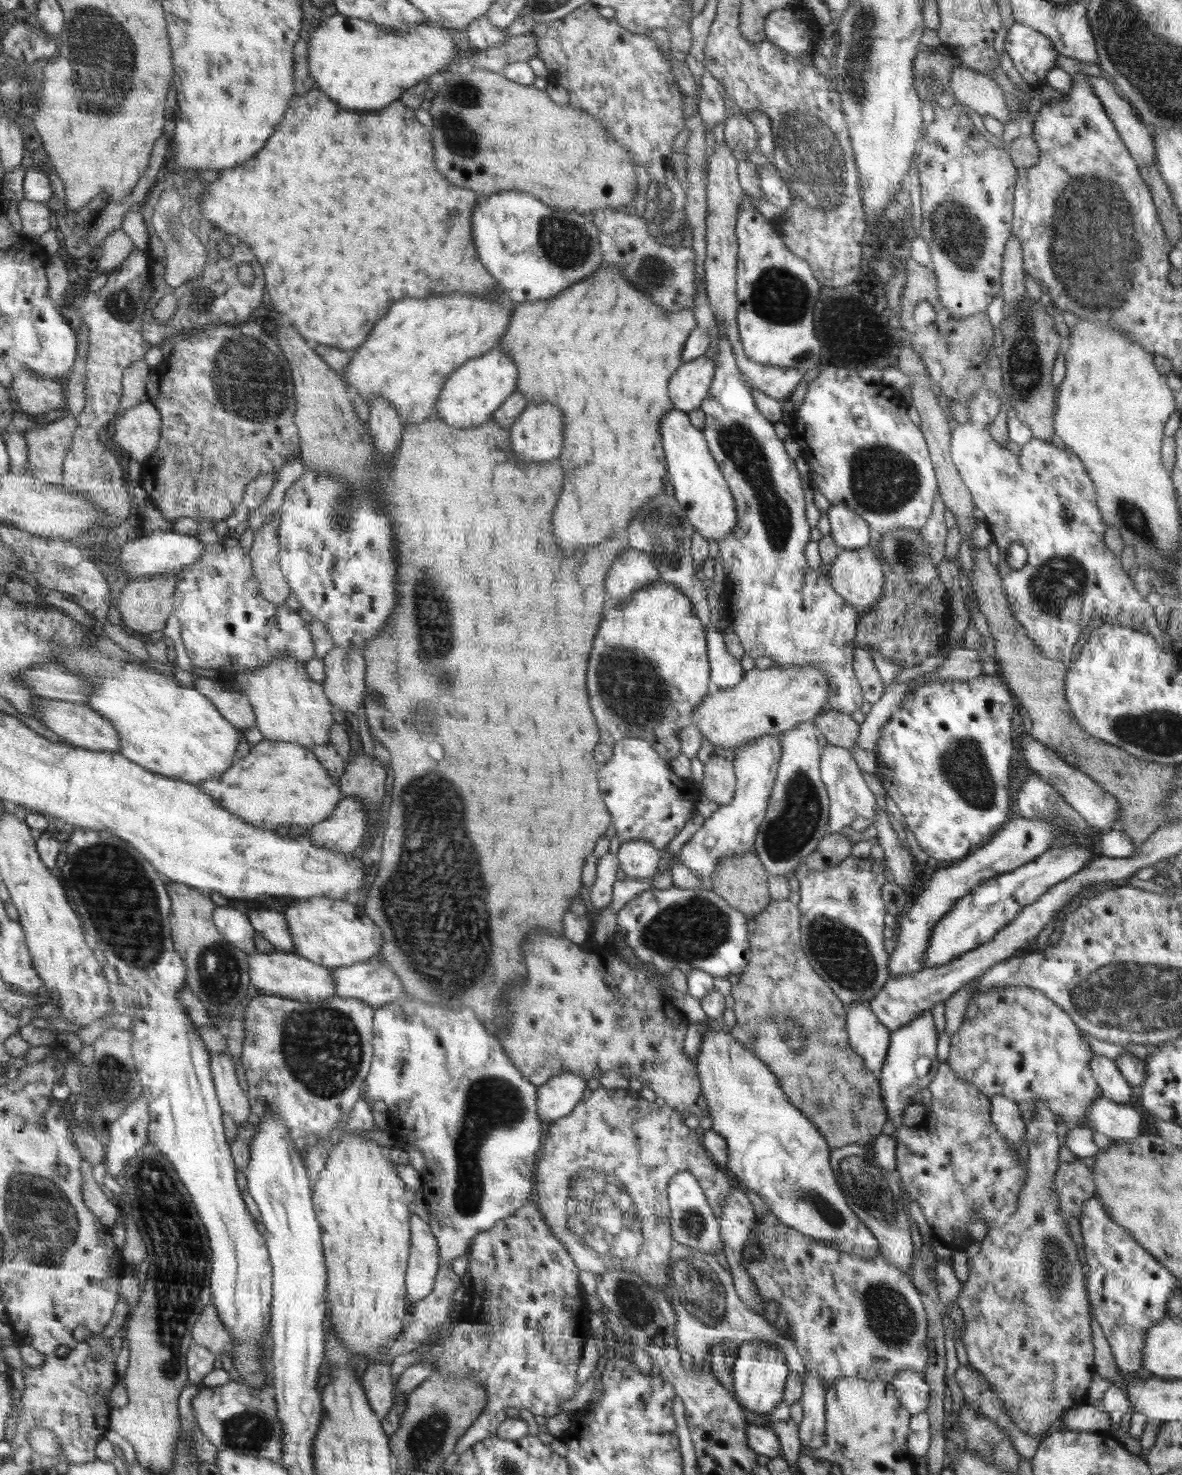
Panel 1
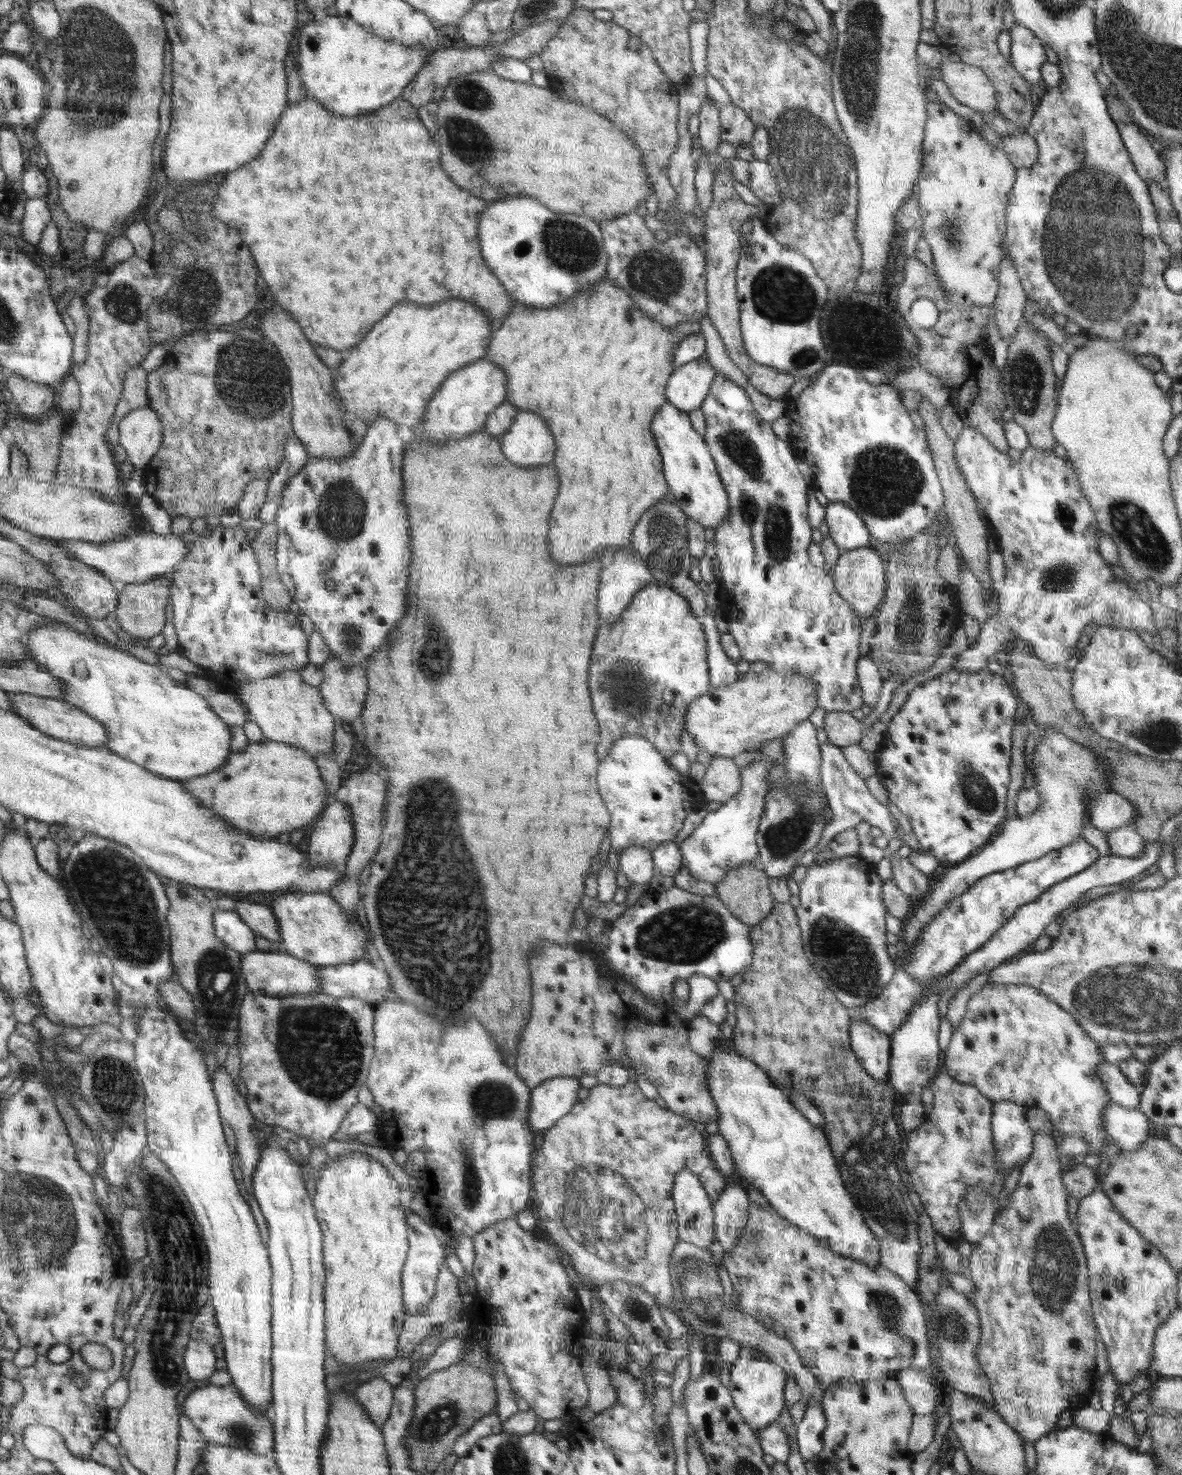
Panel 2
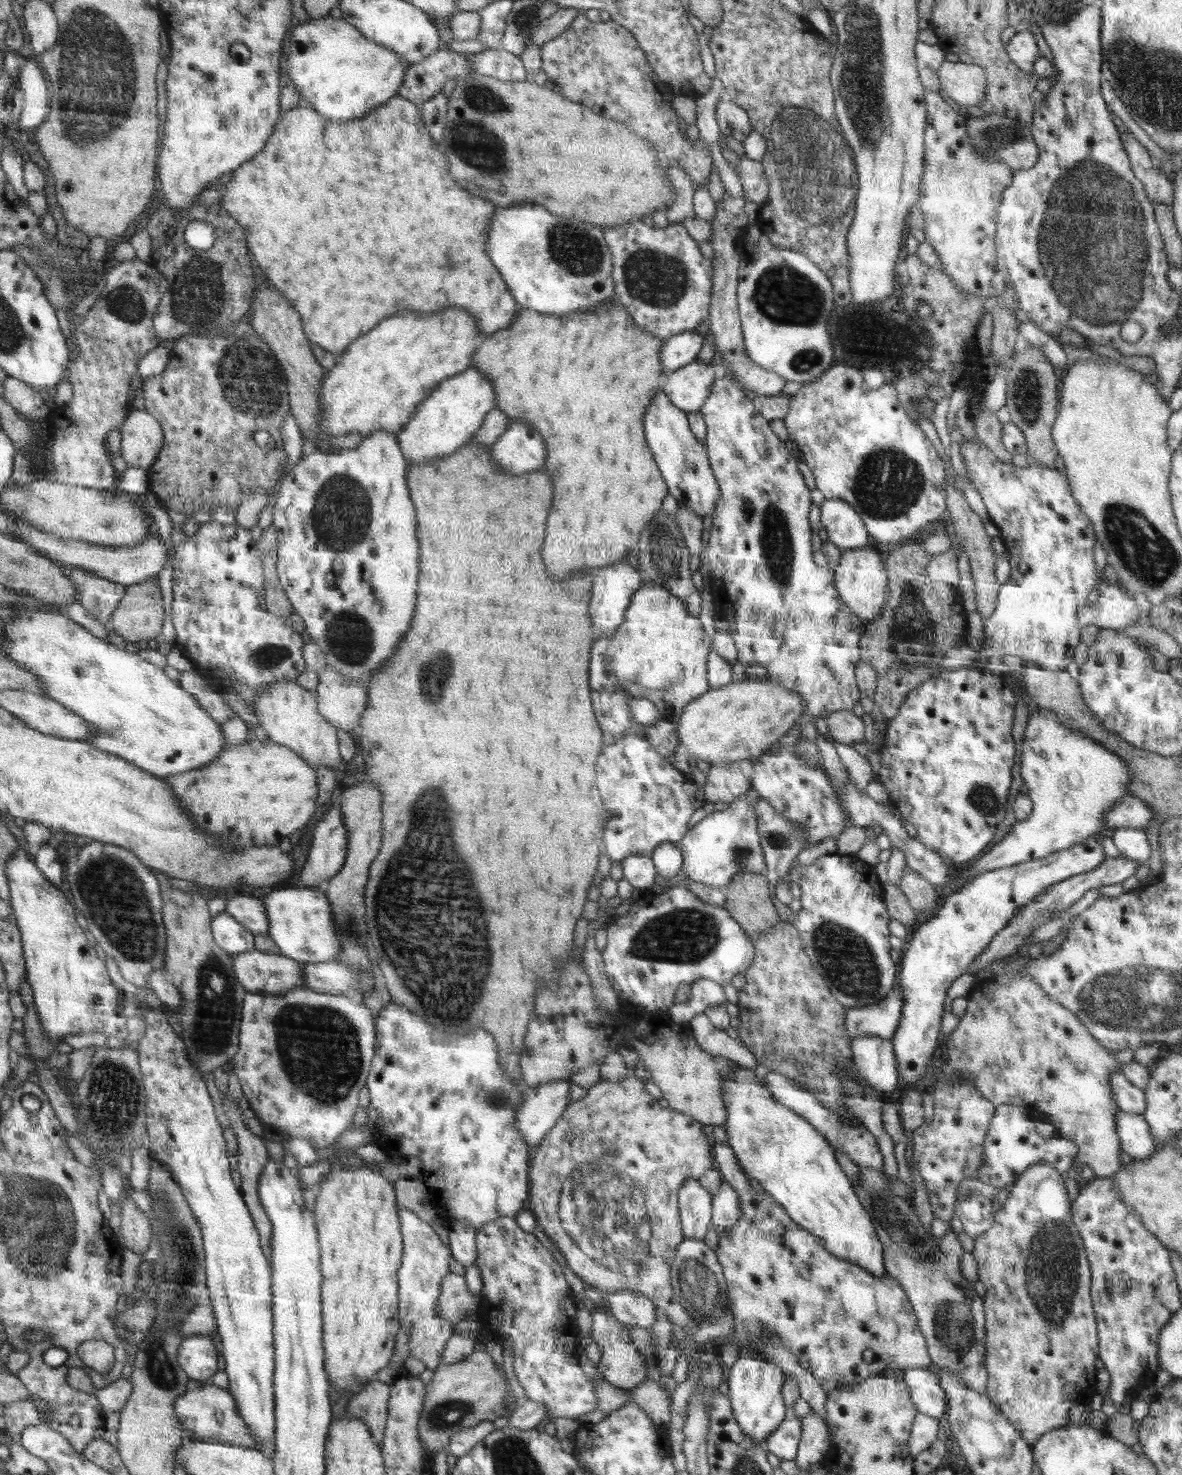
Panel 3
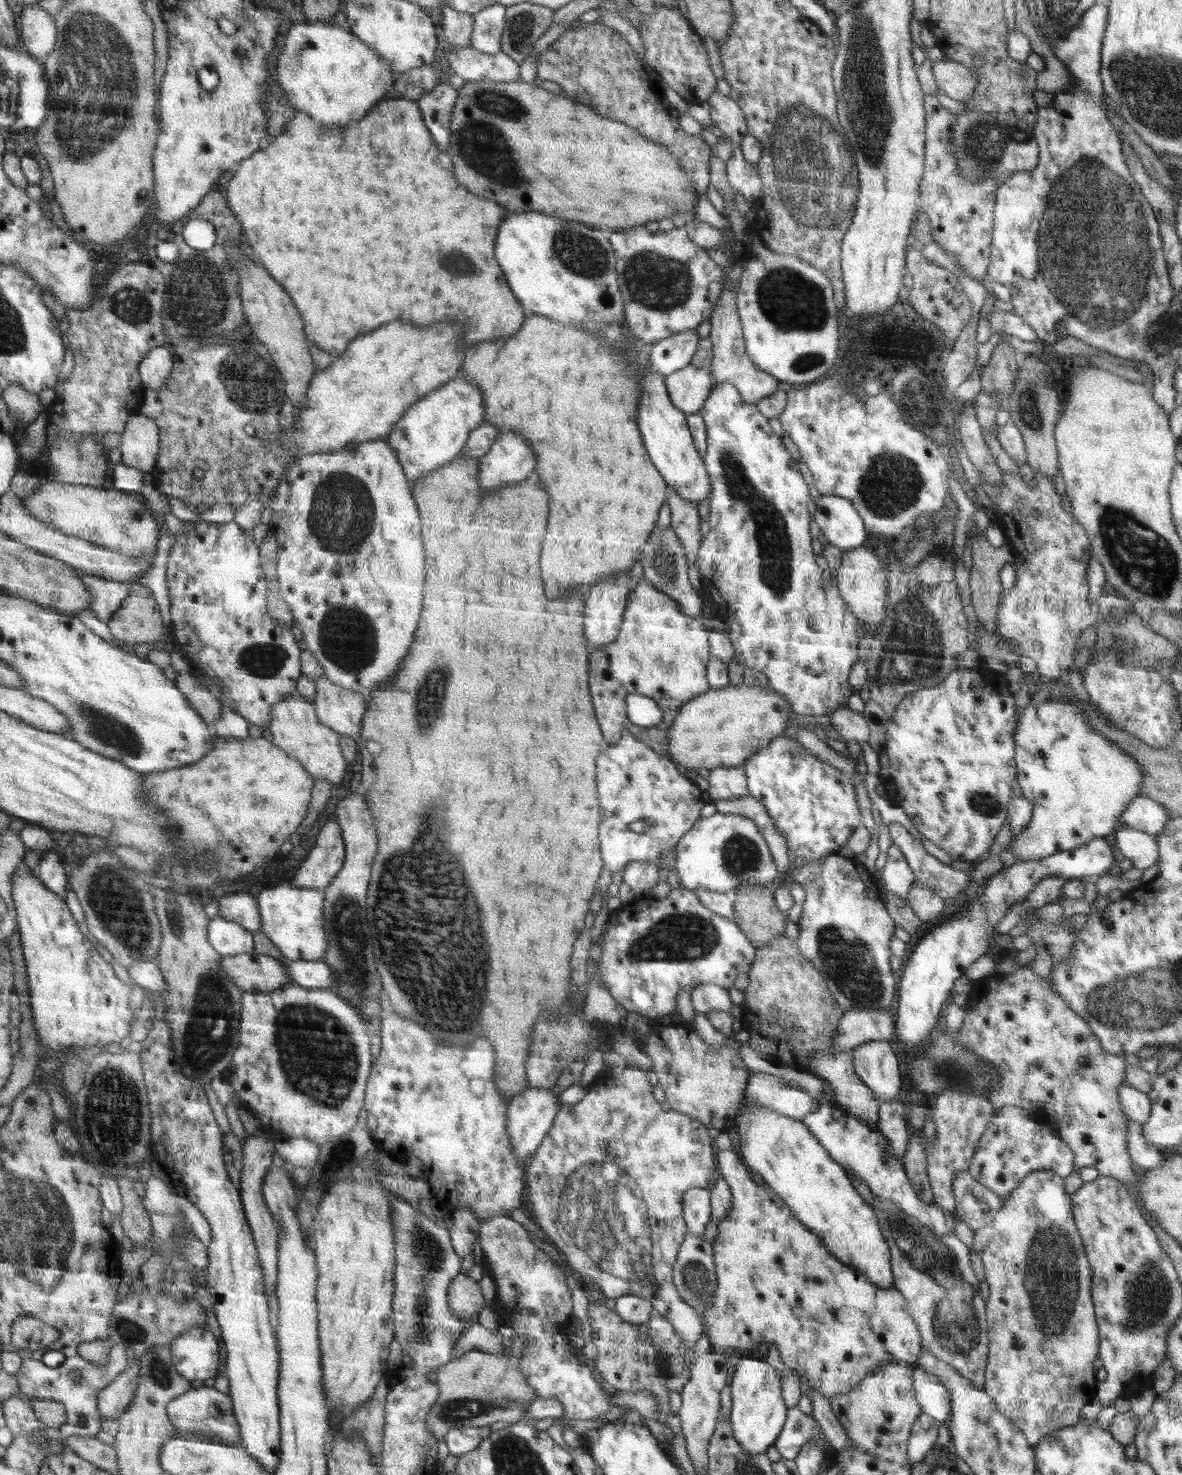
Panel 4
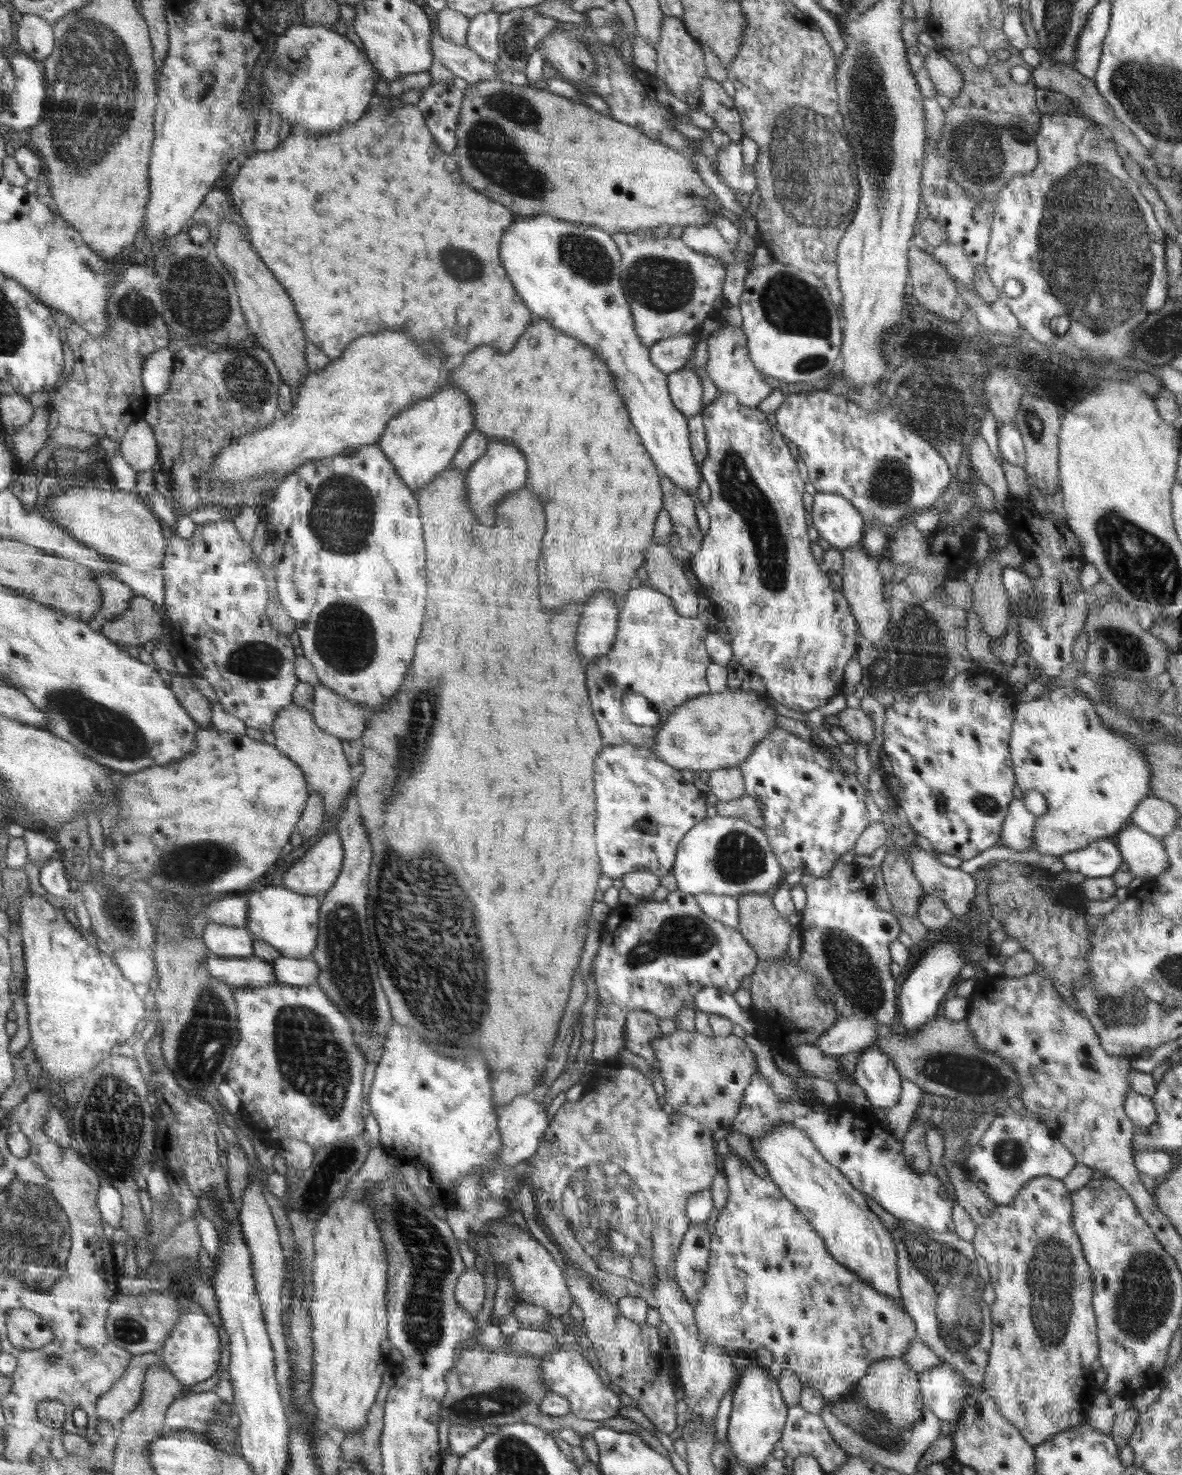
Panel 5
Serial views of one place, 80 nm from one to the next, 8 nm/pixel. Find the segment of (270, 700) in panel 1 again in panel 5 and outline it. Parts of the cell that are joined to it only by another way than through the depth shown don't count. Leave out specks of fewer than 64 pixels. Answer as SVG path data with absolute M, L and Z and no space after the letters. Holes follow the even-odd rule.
M294 706L284 707L278 714L279 718L275 721L274 730L271 732L274 738L275 747L281 753L291 758L304 774L308 775L308 788L312 792L317 792L322 797L322 803L326 815L334 816L346 800L346 792L350 790L350 762L344 758L343 743L336 736L324 733L318 725L315 724L311 711L304 707Z

